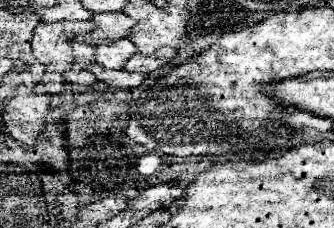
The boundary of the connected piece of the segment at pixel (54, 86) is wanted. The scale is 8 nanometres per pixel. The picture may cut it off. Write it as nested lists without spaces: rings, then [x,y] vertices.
[[[50,22],[40,24],[32,32],[32,52],[46,66],[44,80],[34,86],[38,94],[56,94],[62,92],[64,80],[62,72],[70,70],[72,54],[68,50],[68,42],[72,36],[86,34],[94,30],[94,22]]]

